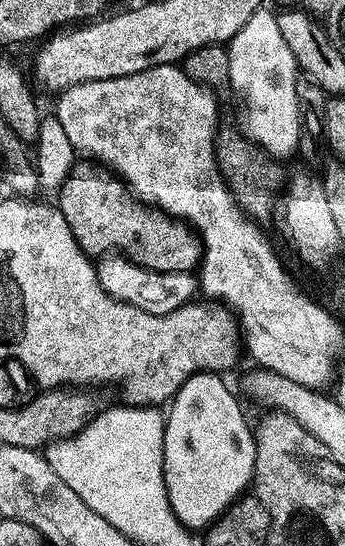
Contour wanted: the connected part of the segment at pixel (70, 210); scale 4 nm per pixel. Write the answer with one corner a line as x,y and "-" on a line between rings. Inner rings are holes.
88,163
77,164
58,197
60,214
66,223
70,223
76,242
93,259
117,253
161,275
188,273
196,264
195,269
201,264
201,238
193,235
185,222
136,200
132,190
119,177
103,168

